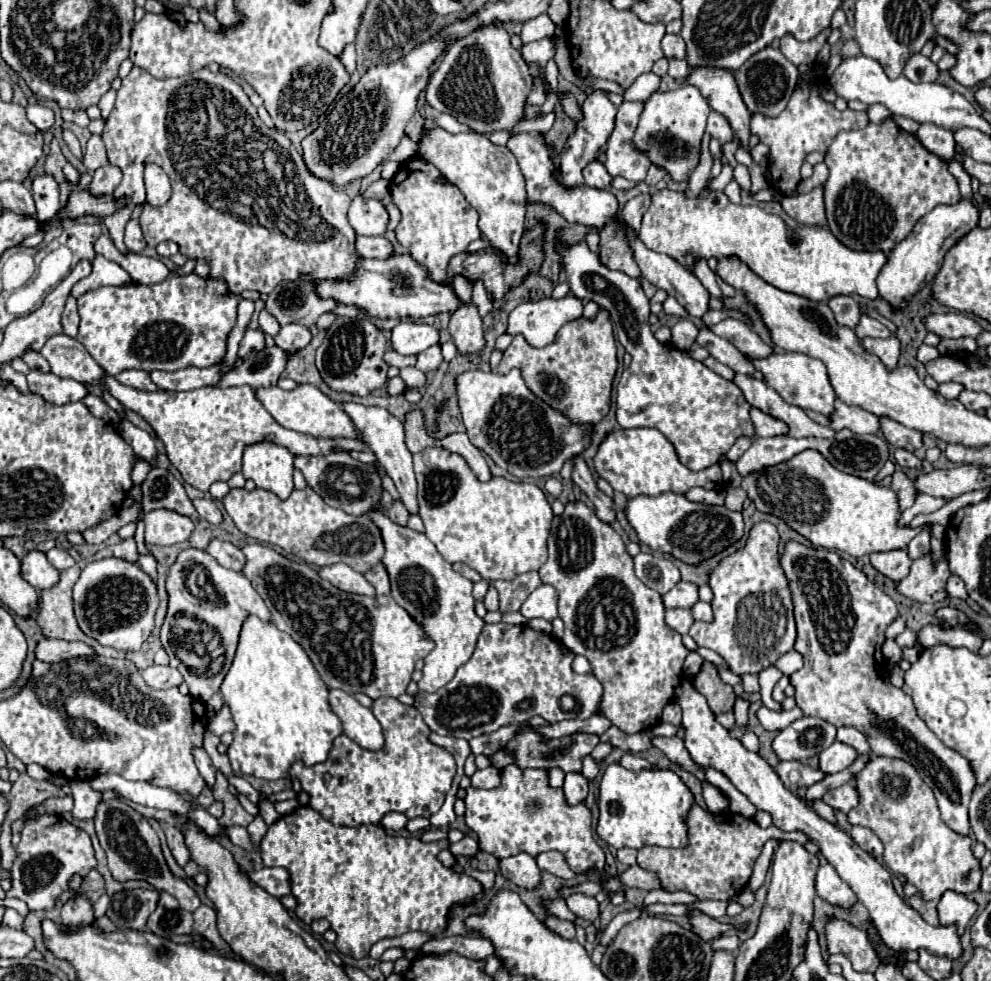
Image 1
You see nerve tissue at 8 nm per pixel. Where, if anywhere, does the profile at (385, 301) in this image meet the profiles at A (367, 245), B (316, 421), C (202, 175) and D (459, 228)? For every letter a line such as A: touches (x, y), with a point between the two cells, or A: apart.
A: touches (375, 257)
B: apart
C: touches (337, 278)
D: touches (427, 269)

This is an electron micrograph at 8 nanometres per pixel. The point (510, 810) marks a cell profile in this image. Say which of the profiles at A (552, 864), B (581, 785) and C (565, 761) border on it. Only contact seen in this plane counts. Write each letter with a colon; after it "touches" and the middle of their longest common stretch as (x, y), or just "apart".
A: touches (562, 855)
B: touches (566, 802)
C: touches (529, 768)

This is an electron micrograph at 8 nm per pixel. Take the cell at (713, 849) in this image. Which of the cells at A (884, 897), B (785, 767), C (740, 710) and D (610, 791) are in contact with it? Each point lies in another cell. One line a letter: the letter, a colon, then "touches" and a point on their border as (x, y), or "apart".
A: touches (792, 830)
B: apart
C: apart
D: touches (674, 847)

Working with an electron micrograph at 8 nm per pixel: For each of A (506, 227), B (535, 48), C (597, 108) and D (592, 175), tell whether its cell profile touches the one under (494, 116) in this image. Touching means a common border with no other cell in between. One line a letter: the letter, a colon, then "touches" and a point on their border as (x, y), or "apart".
A: touches (480, 133)
B: touches (524, 60)
C: apart
D: apart

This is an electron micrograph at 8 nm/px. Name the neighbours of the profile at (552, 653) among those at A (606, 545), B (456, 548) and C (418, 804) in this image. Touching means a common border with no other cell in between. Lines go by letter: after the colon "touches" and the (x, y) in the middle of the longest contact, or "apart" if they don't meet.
A: touches (603, 690)
B: apart
C: touches (422, 718)

